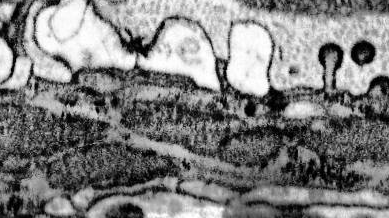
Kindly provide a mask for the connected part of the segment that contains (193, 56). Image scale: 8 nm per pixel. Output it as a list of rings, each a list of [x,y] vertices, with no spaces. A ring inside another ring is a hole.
[[[170,18],[162,24],[154,44],[146,50],[139,50],[137,68],[140,68],[142,72],[188,78],[194,86],[198,86],[202,90],[222,92],[222,80],[218,76],[216,62],[218,60],[212,52],[210,40],[196,22],[190,22],[190,20],[184,20],[184,18]]]

